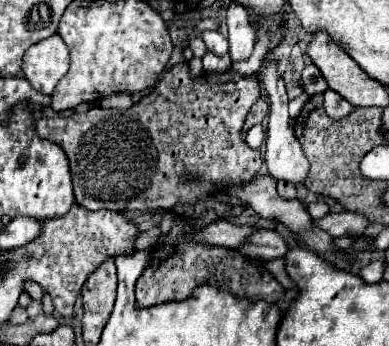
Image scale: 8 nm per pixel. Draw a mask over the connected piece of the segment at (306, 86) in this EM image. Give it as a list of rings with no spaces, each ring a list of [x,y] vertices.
[[[312,63],[302,69],[300,85],[302,85],[302,89],[304,89],[310,97],[322,95],[322,93],[328,89],[328,85],[326,85],[326,81],[324,81],[320,69],[316,69],[316,65],[312,65]]]

